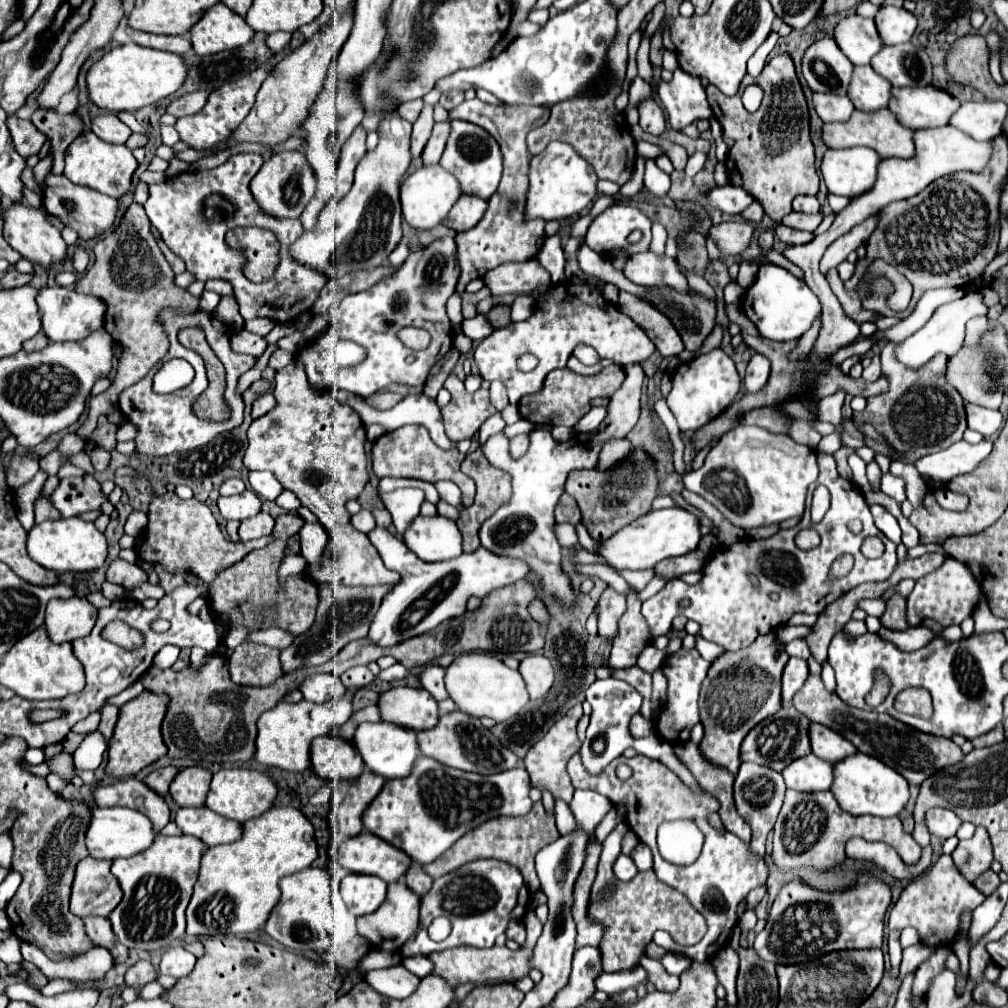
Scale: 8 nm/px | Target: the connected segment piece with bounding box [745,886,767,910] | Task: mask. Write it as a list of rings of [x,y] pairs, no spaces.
[[[761,886],[761,888],[755,888],[753,892],[749,892],[749,894],[747,894],[747,898],[745,898],[745,910],[749,910],[749,908],[755,908],[755,906],[761,902],[761,898],[765,896],[765,892],[767,892],[767,888],[765,888],[765,886]]]

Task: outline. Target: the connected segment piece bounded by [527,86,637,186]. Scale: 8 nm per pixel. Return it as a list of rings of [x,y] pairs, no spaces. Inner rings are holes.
[[[621,86],[611,88],[605,96],[591,94],[591,96],[565,100],[551,106],[549,120],[543,126],[531,130],[527,136],[529,152],[539,154],[551,140],[571,144],[575,152],[579,156],[585,156],[585,160],[597,170],[597,178],[605,178],[623,186],[633,176],[637,150],[635,150],[635,140],[631,136],[631,126],[627,124],[625,114],[617,112],[613,104],[619,94],[621,94]]]

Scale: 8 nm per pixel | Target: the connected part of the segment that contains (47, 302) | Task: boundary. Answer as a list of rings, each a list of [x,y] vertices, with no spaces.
[[[65,286],[41,288],[37,294],[37,306],[41,312],[43,332],[47,334],[47,338],[51,342],[65,342],[65,340],[77,342],[77,340],[83,340],[85,336],[89,336],[93,330],[103,326],[105,304],[95,296],[77,294],[75,290],[65,288]]]

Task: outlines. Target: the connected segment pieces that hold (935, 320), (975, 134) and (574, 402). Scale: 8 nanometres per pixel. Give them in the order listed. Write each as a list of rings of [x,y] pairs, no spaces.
[[[977,290],[977,292],[971,292],[971,294],[965,294],[963,298],[955,300],[955,302],[949,302],[949,304],[943,304],[935,310],[935,314],[931,316],[931,320],[921,328],[917,330],[915,334],[911,334],[909,338],[905,338],[895,354],[897,354],[897,360],[901,360],[905,366],[909,368],[919,368],[921,364],[929,362],[937,352],[943,352],[947,356],[953,356],[957,354],[957,350],[961,348],[963,344],[963,338],[965,338],[965,324],[971,320],[971,318],[977,318],[977,316],[987,316],[987,306],[983,302],[983,292]]]
[[[963,102],[949,118],[949,126],[965,132],[973,140],[991,140],[1001,134],[1001,124],[1007,114],[1007,104],[997,102]]]
[[[607,366],[595,376],[581,376],[581,374],[571,372],[569,368],[553,370],[545,378],[543,390],[537,396],[525,396],[519,400],[519,412],[531,424],[571,426],[573,428],[591,410],[589,400],[599,398],[599,396],[603,396],[603,398],[613,396],[619,390],[619,386],[623,384],[623,380],[625,380],[625,372],[621,366]]]

